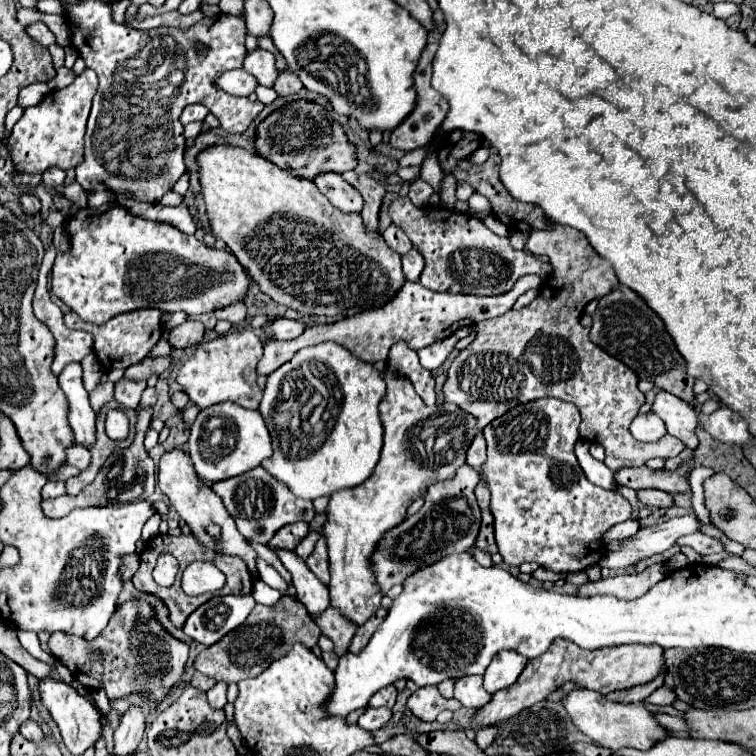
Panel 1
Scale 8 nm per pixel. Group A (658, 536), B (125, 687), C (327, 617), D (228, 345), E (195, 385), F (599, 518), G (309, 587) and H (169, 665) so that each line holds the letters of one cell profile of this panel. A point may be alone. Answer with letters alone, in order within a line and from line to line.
A
B H
C
D E
F
G

